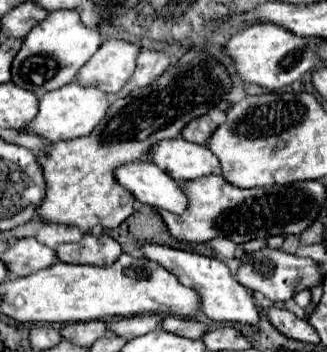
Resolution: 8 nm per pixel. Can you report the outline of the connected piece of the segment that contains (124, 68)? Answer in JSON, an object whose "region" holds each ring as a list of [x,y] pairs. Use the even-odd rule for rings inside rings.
{"region":[[[104,41],[92,59],[78,71],[76,83],[114,95],[126,85],[128,77],[132,77],[136,57],[138,45],[128,41]]]}

